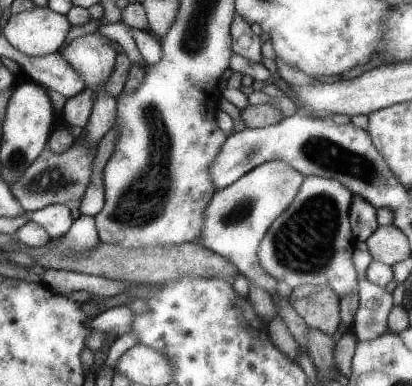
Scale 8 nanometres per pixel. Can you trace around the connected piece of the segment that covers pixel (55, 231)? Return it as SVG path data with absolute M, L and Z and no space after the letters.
M51 204L32 212L30 220L44 227L51 239L67 234L75 224L71 209L61 204Z

